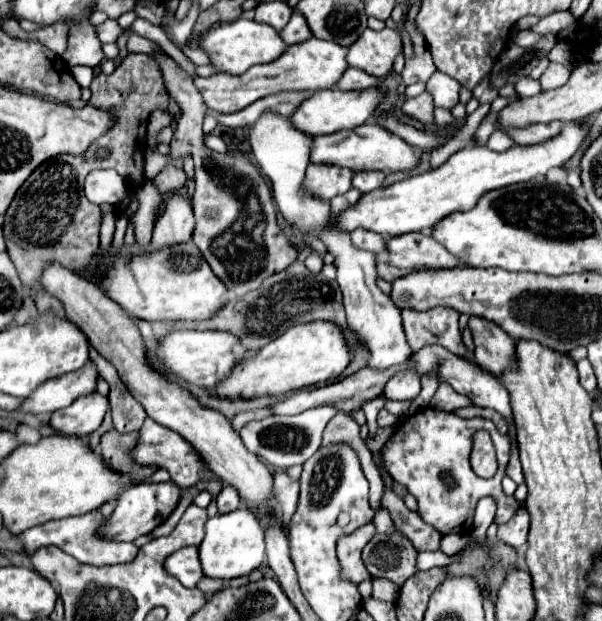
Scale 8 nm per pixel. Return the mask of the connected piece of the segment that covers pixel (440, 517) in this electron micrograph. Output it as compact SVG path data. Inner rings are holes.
M426 408L426 410L418 410L412 416L402 416L396 424L394 434L390 436L390 440L386 442L386 446L382 448L382 460L385 463L387 471L393 480L404 485L408 492L415 496L418 503L418 513L421 518L434 526L440 534L452 534L458 530L466 530L472 522L474 516L474 508L476 502L484 496L491 496L497 504L497 511L494 522L504 524L508 522L514 515L515 510L524 507L524 502L517 501L514 496L504 494L500 480L506 476L506 464L508 464L508 450L510 450L510 442L506 434L500 434L496 430L496 426L490 420L484 418L458 418L452 412L444 412L444 410L436 410L436 408ZM476 430L488 430L492 436L492 442L496 446L496 458L498 458L498 472L490 478L478 478L474 474L474 470L470 468L470 450L472 450L472 434Z

